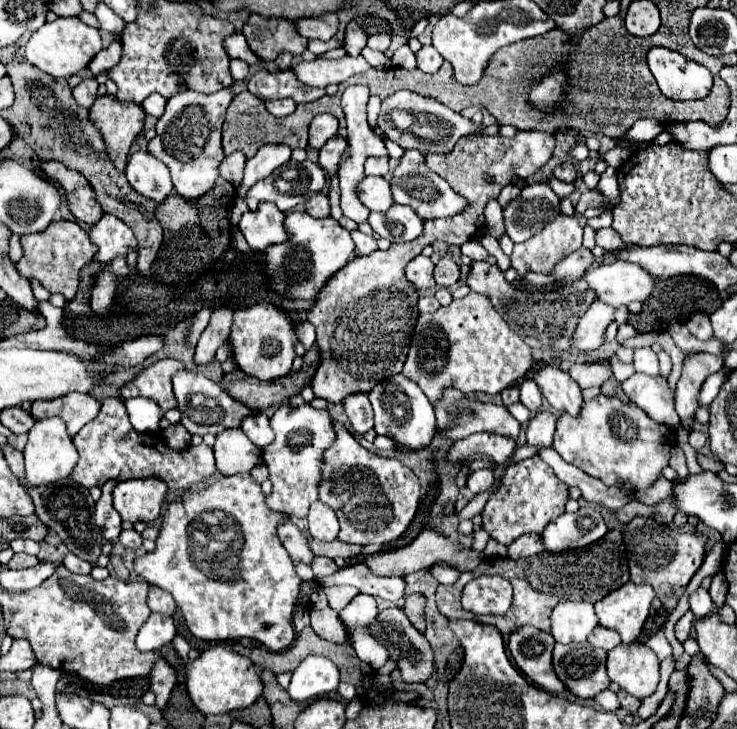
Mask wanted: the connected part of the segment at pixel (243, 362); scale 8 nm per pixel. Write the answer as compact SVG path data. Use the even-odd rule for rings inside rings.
M260 301L260 303L252 303L246 305L242 309L234 311L234 323L230 327L230 335L226 339L232 347L232 359L238 365L238 369L242 369L246 375L256 377L256 379L278 379L290 373L292 369L292 361L296 357L294 347L298 343L296 337L296 323L292 321L290 313Z

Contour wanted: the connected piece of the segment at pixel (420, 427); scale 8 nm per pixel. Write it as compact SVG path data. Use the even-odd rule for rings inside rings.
M392 375L390 379L378 383L374 391L370 391L370 403L374 407L374 429L378 435L394 439L398 445L410 451L422 451L426 449L434 435L436 435L436 417L434 417L434 407L422 395L422 389L416 383L410 383L410 379L398 375Z

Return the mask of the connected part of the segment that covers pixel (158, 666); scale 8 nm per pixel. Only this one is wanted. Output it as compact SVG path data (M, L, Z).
M160 657L150 671L150 691L156 693L156 707L160 711L166 707L174 683L176 683L174 669Z

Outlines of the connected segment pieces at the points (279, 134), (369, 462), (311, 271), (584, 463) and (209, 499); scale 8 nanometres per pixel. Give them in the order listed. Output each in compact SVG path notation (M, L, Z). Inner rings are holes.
M342 89L336 93L336 95L324 95L322 99L314 101L314 103L302 103L296 107L296 111L292 115L288 115L286 119L276 119L272 117L266 107L264 107L264 101L254 97L250 91L242 91L238 93L230 107L228 107L228 113L226 113L226 121L224 121L224 129L222 129L222 145L224 145L224 153L230 155L232 151L242 151L248 159L266 143L282 143L282 145L288 145L290 149L306 149L308 145L308 127L310 127L310 121L318 115L318 113L332 113L334 117L342 119L344 117L344 111L340 107L340 93Z
M334 423L336 445L326 451L322 465L320 501L330 505L340 519L340 541L358 545L388 545L398 539L420 503L420 483L398 459L386 459L364 449L344 425Z
M294 211L286 217L286 229L290 231L290 241L282 243L280 247L266 249L266 273L268 285L276 293L284 295L282 279L288 285L288 295L294 299L312 299L324 287L324 283L340 271L350 257L354 255L354 241L350 233L332 217L314 219L304 211Z
M600 395L600 397L592 399L592 401L586 401L582 405L582 413L578 417L562 413L558 417L558 421L556 421L556 433L554 433L554 441L552 441L552 447L558 451L558 455L566 463L576 465L586 475L590 475L594 479L600 479L604 485L622 487L622 489L632 491L632 493L648 489L656 479L662 477L662 469L668 465L672 445L676 445L676 439L672 437L672 429L670 427L652 421L634 403L624 405L616 397L608 399L604 395Z
M246 475L218 477L214 483L202 489L188 489L180 499L166 505L162 513L160 533L156 537L154 551L134 559L134 571L164 591L168 591L176 607L182 611L190 633L204 641L226 641L226 639L256 639L266 649L278 653L294 643L292 613L300 593L300 577L296 575L294 563L282 547L276 527L288 519L286 513L272 511L266 505L266 497L260 485Z

